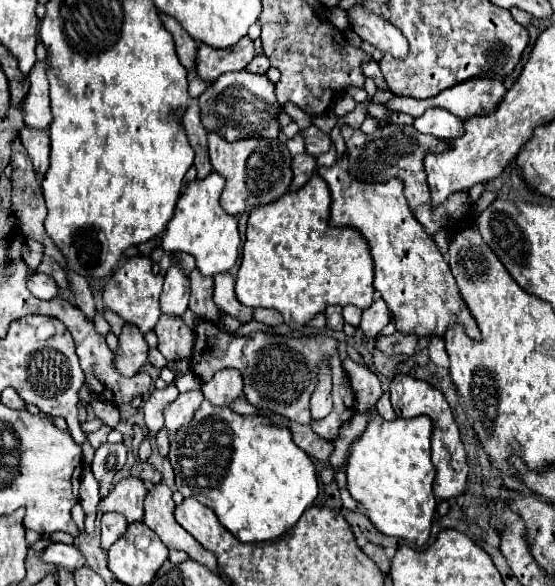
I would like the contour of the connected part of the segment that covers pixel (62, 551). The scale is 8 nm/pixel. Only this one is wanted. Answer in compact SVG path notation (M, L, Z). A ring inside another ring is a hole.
M51 543L43 551L43 561L67 569L79 569L85 565L85 557L81 555L81 551L75 545L65 545L65 543Z

